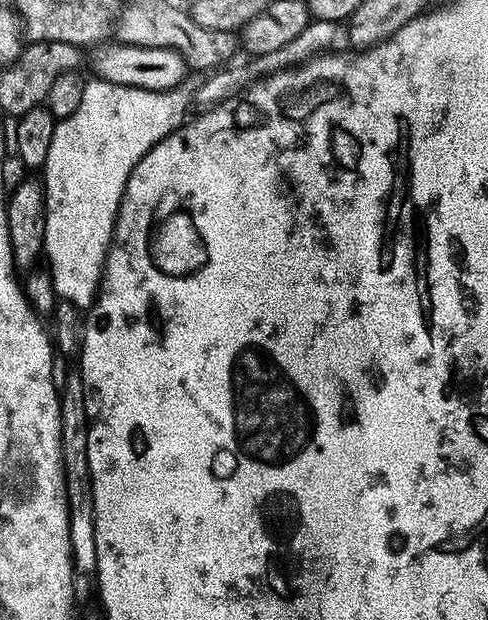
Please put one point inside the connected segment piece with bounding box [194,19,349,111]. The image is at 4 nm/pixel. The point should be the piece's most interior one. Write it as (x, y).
(321, 37)

